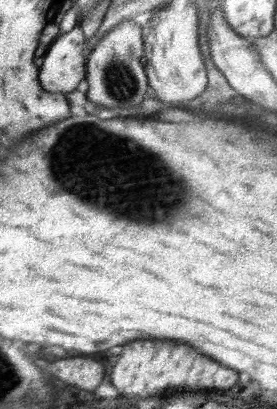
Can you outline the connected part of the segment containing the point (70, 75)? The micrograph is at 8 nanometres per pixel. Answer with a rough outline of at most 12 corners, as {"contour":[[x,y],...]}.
{"contour":[[77,26],[49,44],[43,89],[65,94],[85,80],[86,41]]}

